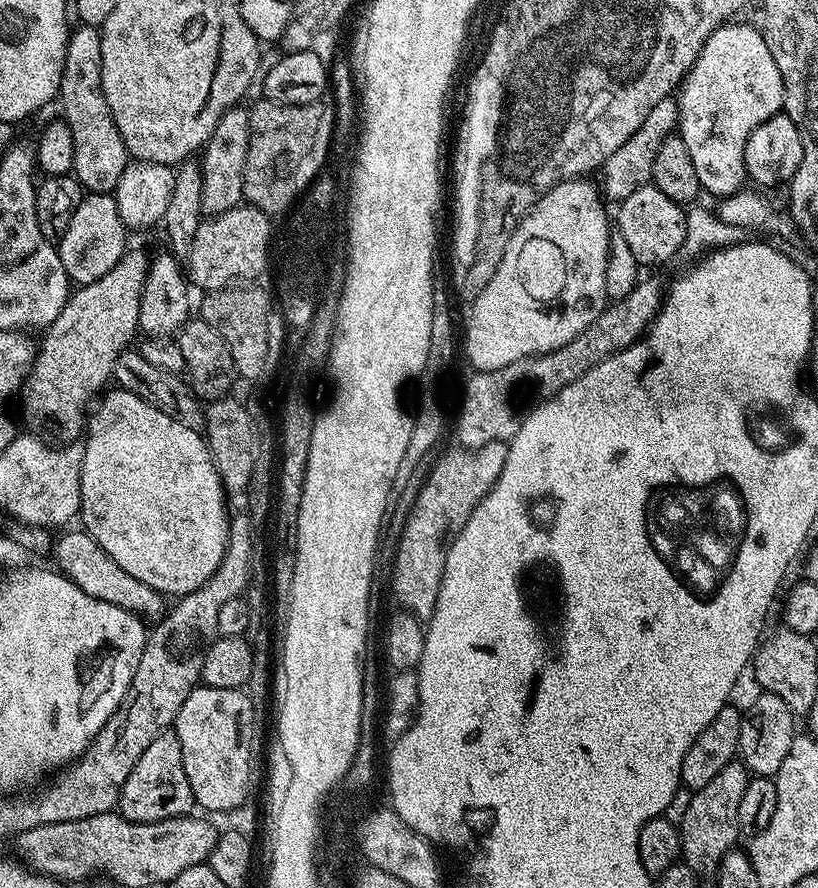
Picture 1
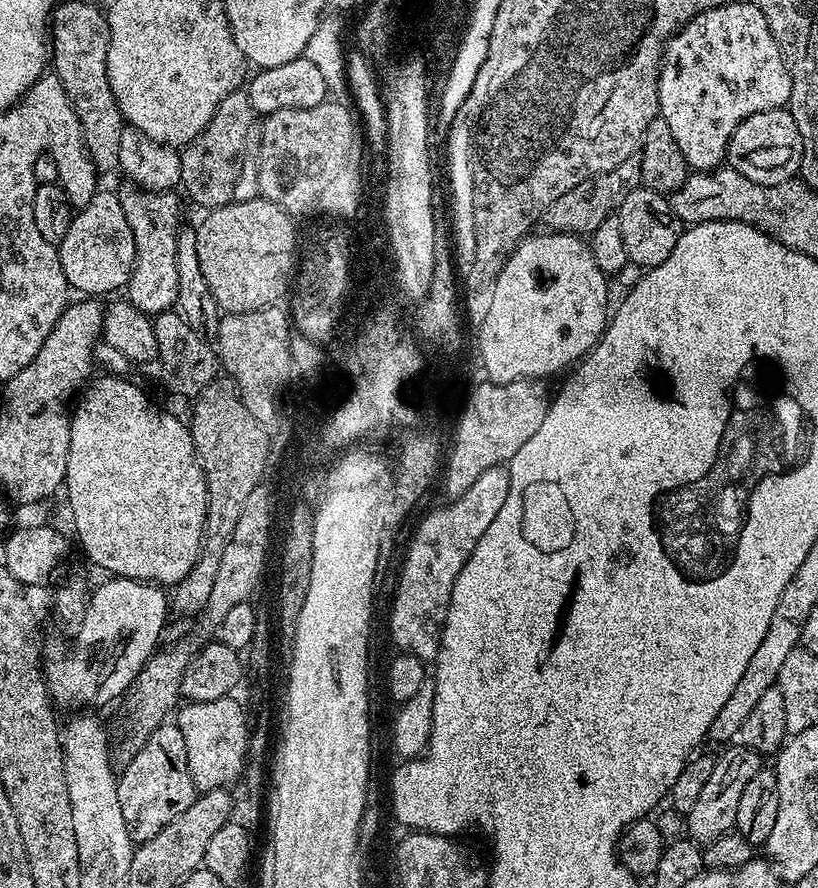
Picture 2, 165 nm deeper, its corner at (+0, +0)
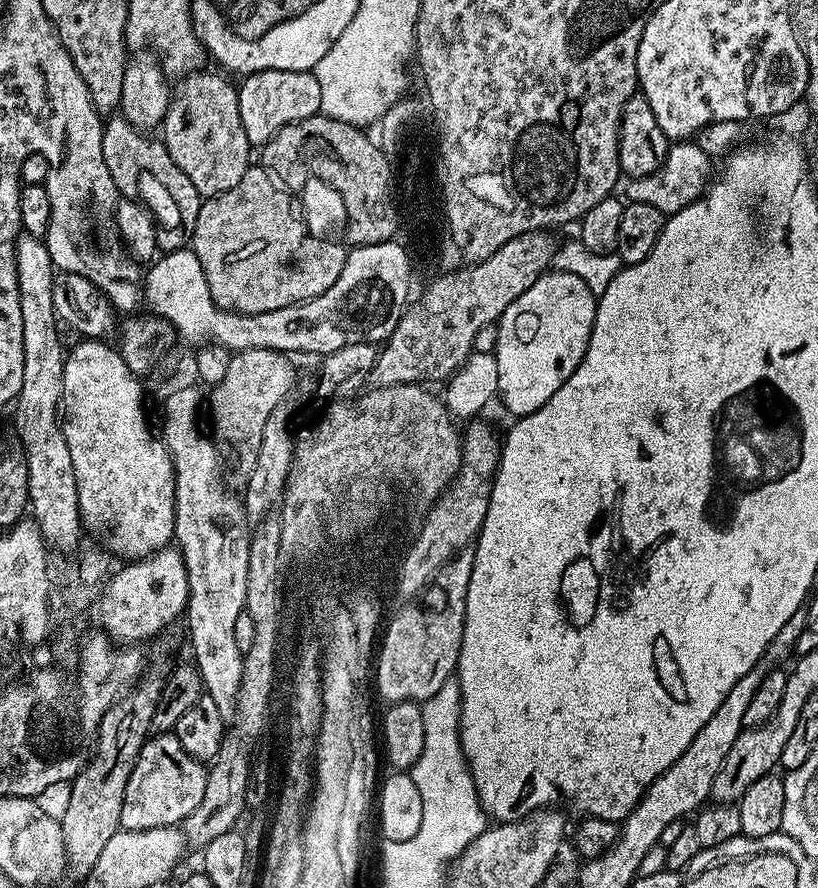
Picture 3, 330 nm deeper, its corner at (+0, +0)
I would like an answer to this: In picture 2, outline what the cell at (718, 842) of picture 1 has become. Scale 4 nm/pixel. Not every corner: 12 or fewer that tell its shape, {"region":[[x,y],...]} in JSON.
{"region":[[728,746],[686,815],[701,846],[735,829],[760,753]]}

